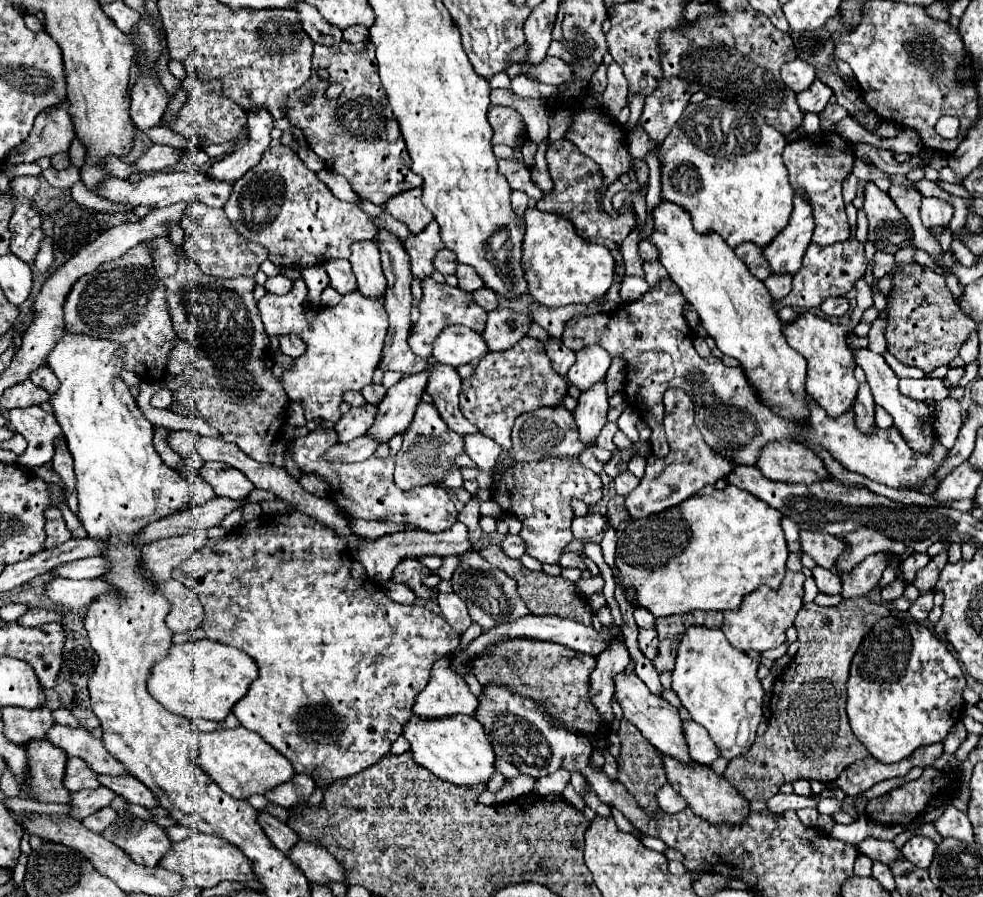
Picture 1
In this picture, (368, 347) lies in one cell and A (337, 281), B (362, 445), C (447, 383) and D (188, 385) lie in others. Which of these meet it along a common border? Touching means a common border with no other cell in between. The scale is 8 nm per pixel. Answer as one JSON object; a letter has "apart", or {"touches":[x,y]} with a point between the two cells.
{"A":{"touches":[349,291]},"B":"apart","C":"apart","D":{"touches":[261,320]}}

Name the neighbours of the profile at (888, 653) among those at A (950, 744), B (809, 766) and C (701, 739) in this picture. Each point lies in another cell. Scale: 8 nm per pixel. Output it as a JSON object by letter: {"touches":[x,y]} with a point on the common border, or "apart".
{"A":{"touches":[951,729]},"B":{"touches":[846,688]},"C":"apart"}

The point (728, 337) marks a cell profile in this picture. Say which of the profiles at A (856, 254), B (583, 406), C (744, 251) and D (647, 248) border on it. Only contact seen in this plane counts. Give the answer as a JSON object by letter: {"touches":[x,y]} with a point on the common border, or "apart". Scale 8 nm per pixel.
{"A":{"touches":[772,306]},"B":"apart","C":{"touches":[746,266]},"D":{"touches":[654,247]}}

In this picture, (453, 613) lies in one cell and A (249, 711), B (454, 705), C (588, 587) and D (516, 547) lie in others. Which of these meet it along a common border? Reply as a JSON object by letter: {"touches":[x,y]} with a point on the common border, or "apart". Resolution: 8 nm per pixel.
{"A":{"touches":[450,625]},"B":"apart","C":"apart","D":"apart"}

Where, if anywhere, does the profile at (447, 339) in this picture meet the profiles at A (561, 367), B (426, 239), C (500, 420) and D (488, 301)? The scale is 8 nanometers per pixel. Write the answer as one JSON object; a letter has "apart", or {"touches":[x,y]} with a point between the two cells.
{"A":"apart","B":"apart","C":{"touches":[481,358]},"D":"apart"}

